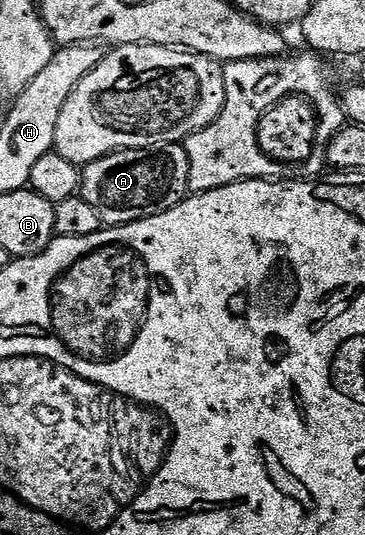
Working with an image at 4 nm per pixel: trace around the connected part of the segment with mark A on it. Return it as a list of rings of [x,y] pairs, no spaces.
[[[182,144],[165,145],[154,149],[118,149],[116,153],[107,153],[93,163],[82,166],[79,193],[97,211],[104,226],[128,225],[153,215],[161,215],[177,207],[188,196],[189,159]]]

